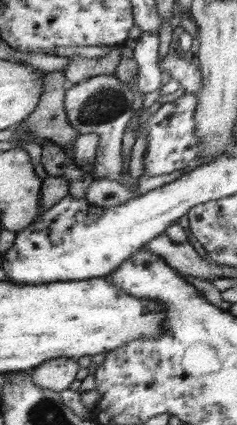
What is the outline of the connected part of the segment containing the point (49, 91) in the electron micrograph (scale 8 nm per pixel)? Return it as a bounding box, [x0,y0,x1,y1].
[22,71,80,148]

